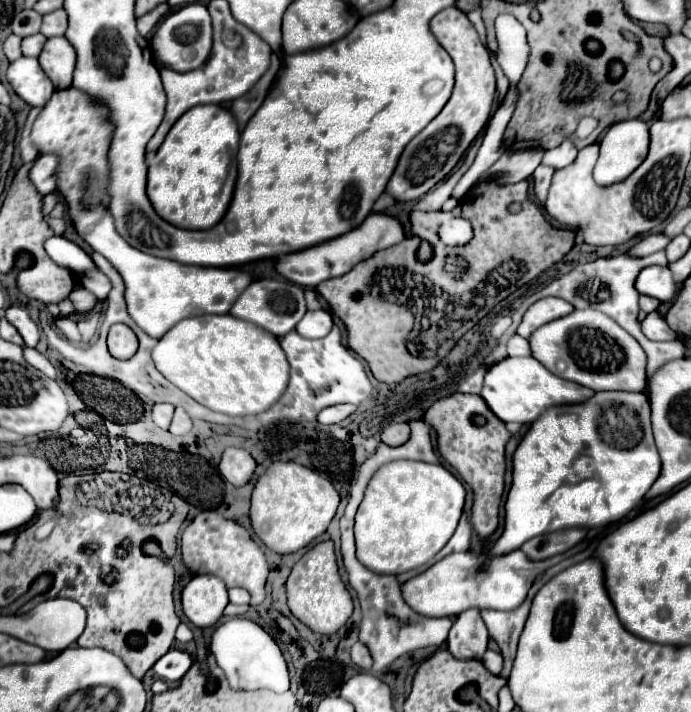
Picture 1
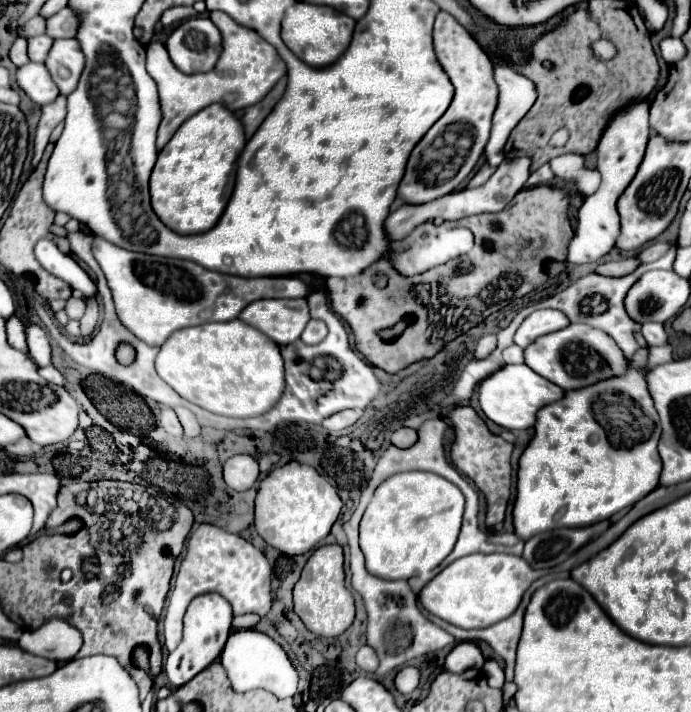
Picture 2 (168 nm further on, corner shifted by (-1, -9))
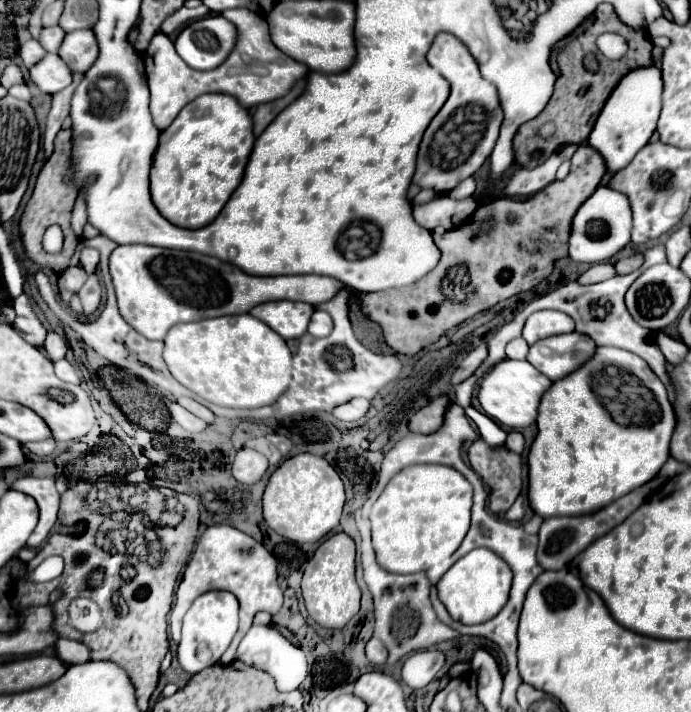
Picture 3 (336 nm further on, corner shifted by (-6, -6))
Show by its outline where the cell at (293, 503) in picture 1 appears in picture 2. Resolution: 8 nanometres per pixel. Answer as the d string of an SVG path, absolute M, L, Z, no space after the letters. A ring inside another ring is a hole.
M288 462L274 468L262 482L256 496L256 530L274 548L288 556L308 552L318 540L322 540L336 522L342 508L342 500L326 478L322 478L312 466L300 462Z

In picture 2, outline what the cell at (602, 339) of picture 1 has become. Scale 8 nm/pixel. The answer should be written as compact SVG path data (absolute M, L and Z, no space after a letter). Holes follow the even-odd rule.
M570 324L564 330L538 338L524 350L524 358L526 366L556 386L562 386L562 390L576 390L626 372L626 358L622 350L618 350L616 342L602 330L594 330L582 324Z

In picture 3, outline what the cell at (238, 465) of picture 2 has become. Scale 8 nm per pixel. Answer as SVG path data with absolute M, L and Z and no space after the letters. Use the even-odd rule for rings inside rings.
M245 447L241 451L237 451L231 473L239 483L253 485L263 477L265 471L267 471L265 455L261 455L255 449L245 449Z

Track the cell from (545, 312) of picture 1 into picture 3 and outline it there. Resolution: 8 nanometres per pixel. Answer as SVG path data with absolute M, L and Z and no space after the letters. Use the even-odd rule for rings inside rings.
M537 311L533 313L525 327L523 327L523 339L533 345L539 339L551 337L551 335L561 335L567 331L573 331L575 323L569 315L563 315L559 311Z

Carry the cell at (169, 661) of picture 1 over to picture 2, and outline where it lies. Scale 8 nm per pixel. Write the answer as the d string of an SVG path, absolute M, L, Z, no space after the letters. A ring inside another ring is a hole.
M200 594L190 602L190 606L184 614L182 642L178 644L178 648L174 652L170 652L170 656L166 660L166 674L168 674L170 684L174 684L176 688L186 684L188 680L192 680L198 672L208 668L220 656L220 652L231 634L232 619L233 611L230 602L226 598L222 598L220 594Z

